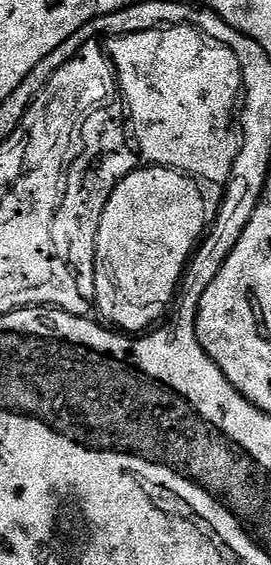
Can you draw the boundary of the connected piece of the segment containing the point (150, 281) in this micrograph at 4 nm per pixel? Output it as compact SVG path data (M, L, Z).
M142 166L128 174L120 184L113 189L108 203L105 205L104 215L100 219L100 231L97 233L97 257L96 257L96 297L95 308L97 314L104 317L105 322L111 323L119 330L126 333L142 333L148 328L155 326L156 322L168 309L173 297L177 296L181 281L183 280L186 266L193 256L194 250L198 247L202 238L209 230L214 214L208 205L204 203L200 195L201 187L191 181L186 181L178 175L174 175L169 166Z

